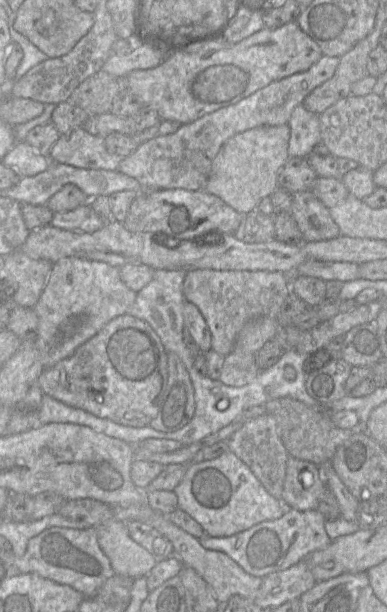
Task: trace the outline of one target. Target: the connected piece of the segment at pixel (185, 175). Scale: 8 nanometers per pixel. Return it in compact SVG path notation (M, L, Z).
M323 55L304 72L273 81L233 105L181 125L172 134L139 144L131 155L121 159L118 171L136 179L145 190L205 190L212 161L230 138L259 126L287 124L296 106L302 104L316 87L332 78L339 61L340 57Z

